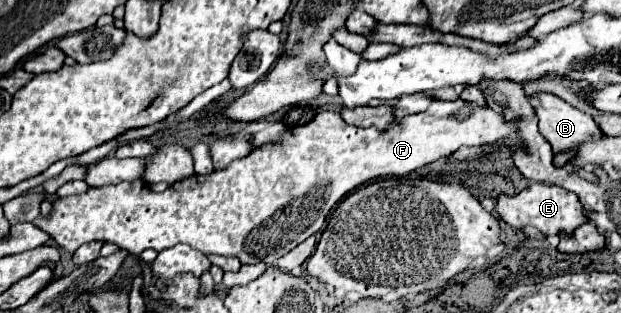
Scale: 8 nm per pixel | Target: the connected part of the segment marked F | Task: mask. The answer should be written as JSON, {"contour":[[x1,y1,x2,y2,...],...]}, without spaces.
{"contour":[[455,100,455,102,433,102,425,112,411,114,405,118,397,118,391,126,377,130,375,126,359,128,347,124,339,112,319,112,309,124,289,128,279,142,269,142,267,146,259,146,251,150,249,156,231,162,231,166,223,170,215,170,211,174,199,176,193,174,169,186,165,192,153,192,145,182,121,182,113,186,91,188,83,194,73,194,65,198,57,198,53,202,51,214,33,220,37,228,47,232,51,240,57,242,59,248,67,252,75,252,81,244,99,240,113,242,119,248,129,250,139,256,143,250,153,248,157,252,173,248,183,242,203,254,219,254,219,256,235,256,241,264,265,262,273,264,277,258,293,250,297,244,319,232,325,224,325,218,335,204,345,198,345,194,353,192,365,182,385,178,385,176,405,176,413,170,419,170,439,158,447,158,455,154,463,146,483,146,493,144,501,138,515,134,517,122,505,122,503,112,495,112,489,106,479,108,471,102]]}

